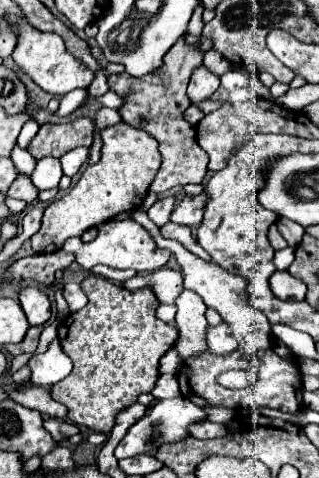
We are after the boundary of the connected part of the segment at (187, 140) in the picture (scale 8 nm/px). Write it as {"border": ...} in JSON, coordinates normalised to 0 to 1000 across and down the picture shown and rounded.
{"border":[[[580,75],[549,88],[549,96],[530,105],[530,113],[511,126],[511,142],[498,142],[486,155],[461,155],[448,163],[417,163],[404,155],[354,155],[342,159],[342,180],[354,192],[386,201],[398,213],[373,226],[386,238],[386,255],[455,268],[455,276],[480,280],[505,305],[511,343],[473,385],[473,402],[505,406],[542,389],[580,389],[580,385],[630,385],[649,364],[649,318],[624,305],[611,264],[592,259],[574,247],[574,234],[599,222],[599,209],[586,205],[586,172],[599,163],[599,151],[636,130],[636,109],[611,96],[580,92]]]}

